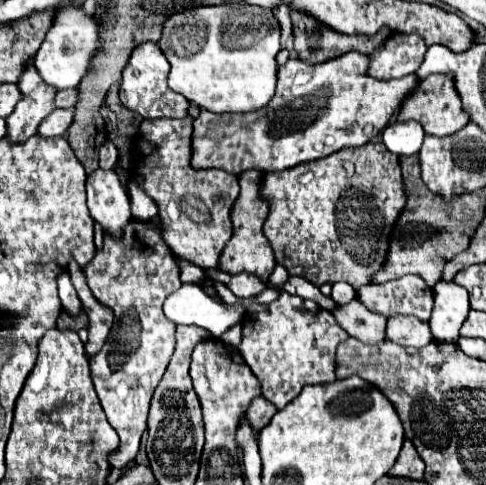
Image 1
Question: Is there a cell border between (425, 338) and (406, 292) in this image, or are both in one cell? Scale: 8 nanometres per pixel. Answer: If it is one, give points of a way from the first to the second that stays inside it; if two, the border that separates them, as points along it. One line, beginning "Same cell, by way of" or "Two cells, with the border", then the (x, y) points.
Two cells, with the border (387, 319), (389, 317), (394, 317), (395, 315), (401, 314), (414, 315), (415, 317), (420, 318), (420, 320), (429, 321)

